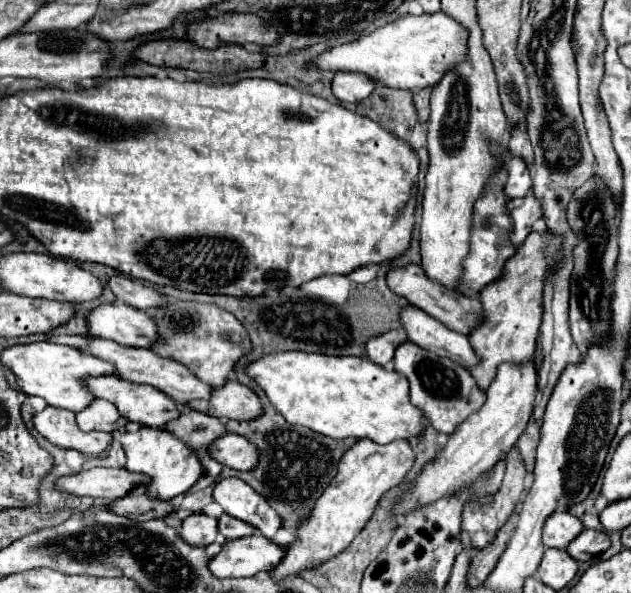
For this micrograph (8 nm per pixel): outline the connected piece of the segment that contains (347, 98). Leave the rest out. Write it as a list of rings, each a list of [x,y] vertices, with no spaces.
[[[340,71],[334,75],[332,81],[332,93],[344,101],[344,103],[358,103],[366,99],[376,87],[376,81],[370,77],[364,77],[362,73],[346,73]]]

